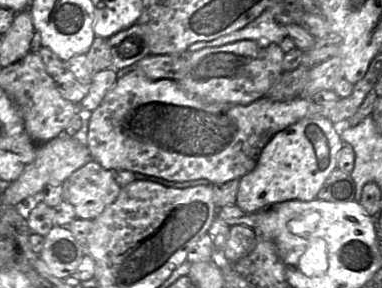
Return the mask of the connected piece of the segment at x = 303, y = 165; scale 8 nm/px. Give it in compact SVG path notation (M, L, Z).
M323 117L303 118L273 136L263 148L255 168L239 180L236 206L245 212L289 200L317 199L323 183L337 168L337 155L344 145L340 126Z

